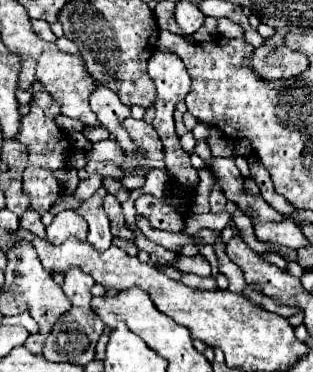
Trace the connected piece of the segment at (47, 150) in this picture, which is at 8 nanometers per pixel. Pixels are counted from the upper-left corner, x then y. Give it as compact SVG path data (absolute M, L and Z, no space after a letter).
M38 82L32 84L32 90L34 90L34 100L30 102L30 112L22 116L20 128L16 132L16 142L28 148L28 166L24 170L22 188L26 196L30 198L32 208L38 214L46 214L60 196L60 186L56 178L52 176L52 172L56 168L68 166L68 156L72 150L70 150L70 144L64 142L64 132L54 122L54 116L60 112L60 106L56 104L56 100L52 100L52 96Z

